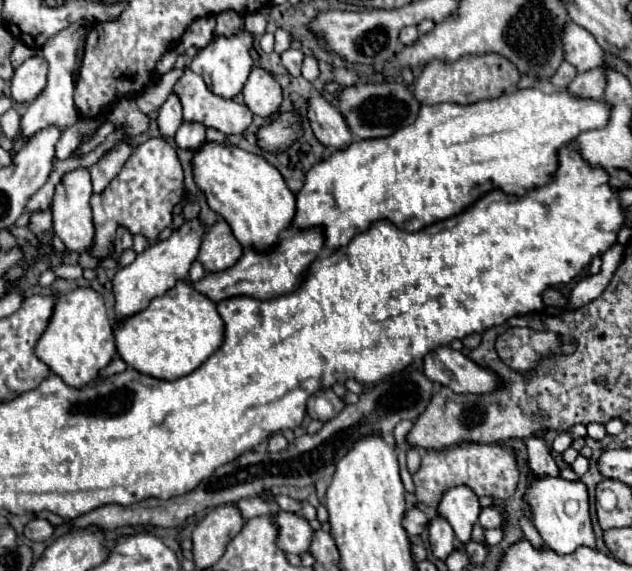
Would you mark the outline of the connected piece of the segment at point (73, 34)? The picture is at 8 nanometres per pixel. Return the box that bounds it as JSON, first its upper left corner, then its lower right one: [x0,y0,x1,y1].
[19,22,89,138]

